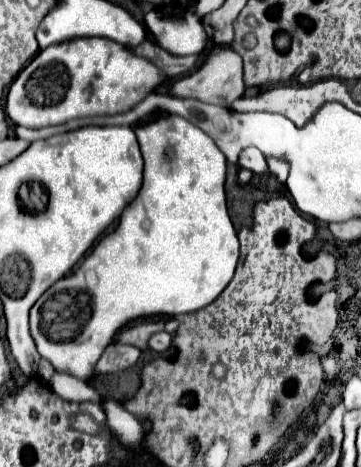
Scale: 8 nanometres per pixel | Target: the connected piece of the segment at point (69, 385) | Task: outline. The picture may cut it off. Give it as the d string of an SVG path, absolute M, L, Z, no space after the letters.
M55 372L49 386L66 401L96 401L100 403L100 395L86 383L65 373Z

